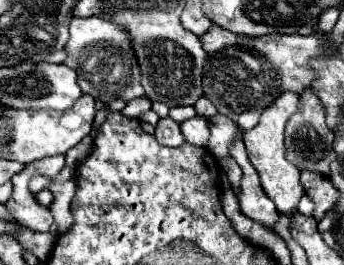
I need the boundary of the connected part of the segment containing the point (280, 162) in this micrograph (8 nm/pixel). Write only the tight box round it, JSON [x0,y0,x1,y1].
[243,91,303,217]

